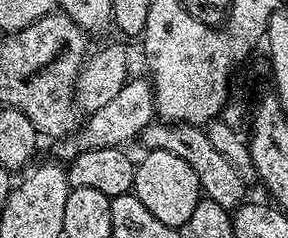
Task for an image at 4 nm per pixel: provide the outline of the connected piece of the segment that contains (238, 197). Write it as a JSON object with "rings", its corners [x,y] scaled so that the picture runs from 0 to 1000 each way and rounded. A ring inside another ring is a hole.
{"rings":[[[542,504],[500,546],[497,597],[503,634],[559,630],[563,639],[604,639],[604,655],[632,655],[632,672],[646,672],[646,689],[660,689],[660,706],[674,706],[674,723],[694,744],[705,828],[771,857],[771,874],[802,891],[851,845],[847,765],[833,752],[844,748],[837,718],[819,714],[813,689],[799,689],[799,672],[785,672],[785,655],[771,655],[771,639],[743,626],[743,605],[729,605],[722,584],[719,542],[691,529],[649,529],[628,513],[587,521],[566,504]]]}

